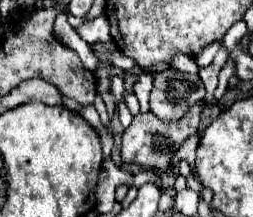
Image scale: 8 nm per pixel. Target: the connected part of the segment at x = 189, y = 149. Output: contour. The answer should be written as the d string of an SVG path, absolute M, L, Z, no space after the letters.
M193 136L193 138L189 138L189 142L185 142L185 144L181 146L181 150L177 152L177 158L187 160L187 162L189 162L189 166L193 168L193 176L195 176L195 180L199 180L197 170L195 170L195 150L197 150L197 144L199 144L199 138L197 138L197 136Z

